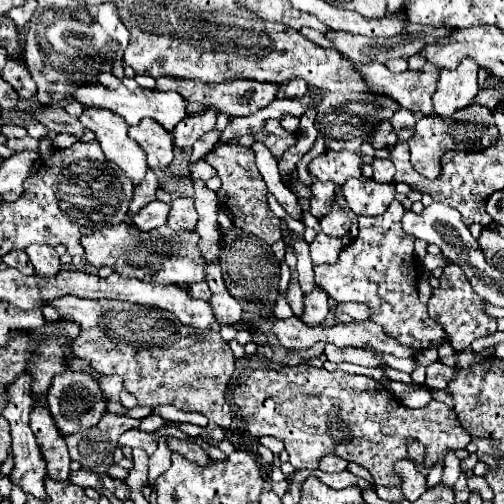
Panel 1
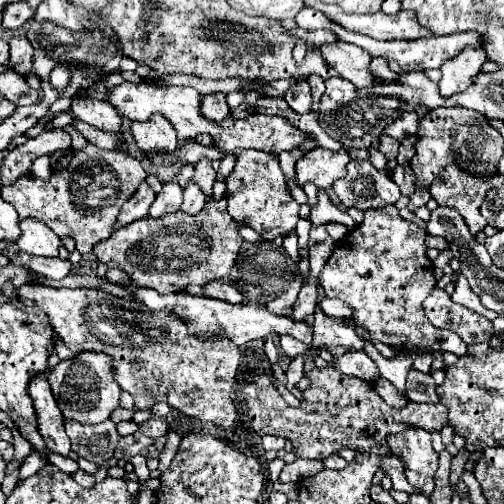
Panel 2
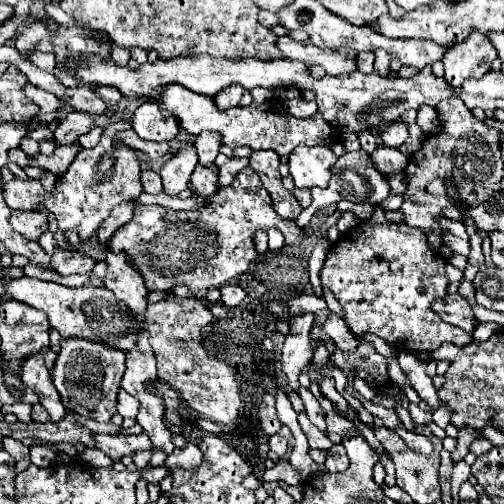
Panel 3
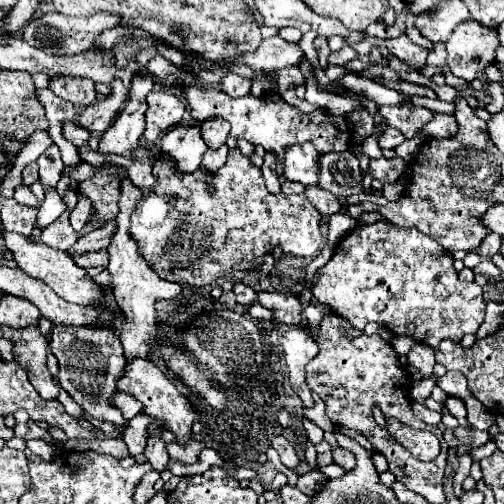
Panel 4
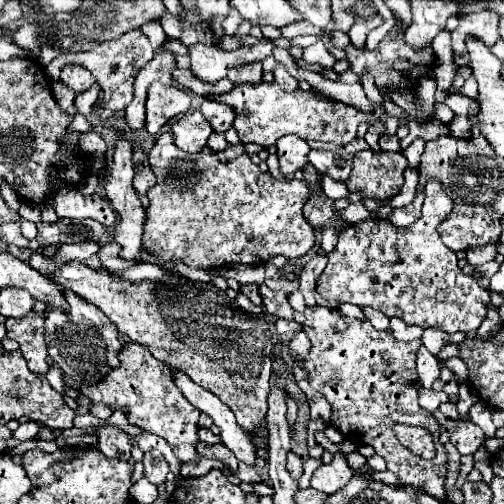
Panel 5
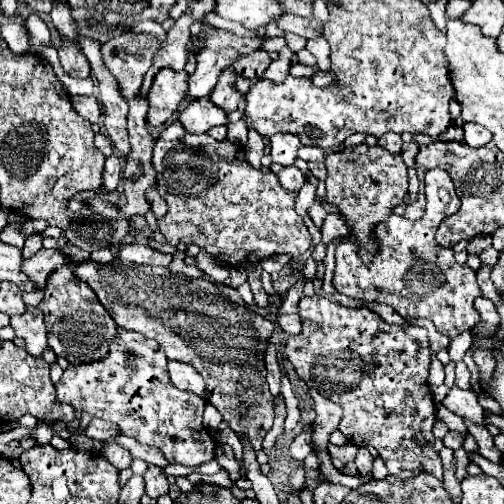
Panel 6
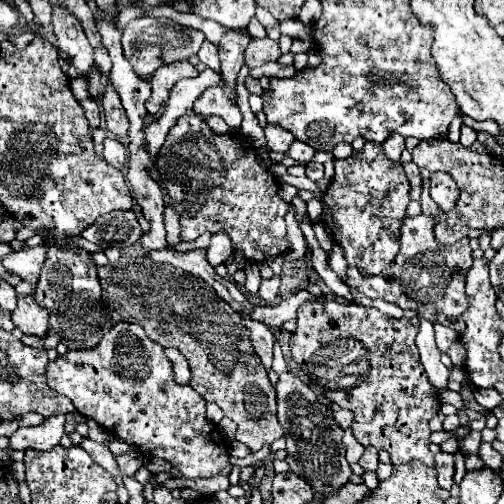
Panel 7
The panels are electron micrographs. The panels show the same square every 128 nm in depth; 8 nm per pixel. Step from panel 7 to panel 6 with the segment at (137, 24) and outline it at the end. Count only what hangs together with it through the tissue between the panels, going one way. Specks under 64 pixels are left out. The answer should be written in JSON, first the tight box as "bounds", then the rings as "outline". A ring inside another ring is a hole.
{"bounds":[102,22,166,98],"outline":[[[140,22],[136,28],[130,28],[126,32],[122,32],[120,36],[108,40],[106,44],[102,44],[102,52],[104,52],[104,60],[108,64],[108,68],[112,68],[112,74],[118,78],[120,82],[120,88],[124,92],[124,98],[130,98],[134,96],[140,86],[142,86],[142,80],[146,76],[146,72],[150,70],[152,62],[154,62],[154,56],[160,48],[164,48],[164,42],[166,42],[166,30],[162,28],[160,22]]]}

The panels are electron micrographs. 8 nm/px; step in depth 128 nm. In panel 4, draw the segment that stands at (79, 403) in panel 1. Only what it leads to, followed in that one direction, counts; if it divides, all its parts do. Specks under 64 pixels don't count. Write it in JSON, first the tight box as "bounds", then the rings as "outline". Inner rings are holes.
{"bounds":[50,326,126,430],"outline":[[[54,326],[50,332],[50,350],[60,364],[58,382],[62,388],[96,420],[112,422],[116,430],[126,426],[126,420],[118,408],[110,404],[110,398],[116,394],[116,380],[126,368],[124,348],[112,332],[112,328],[100,326]]]}

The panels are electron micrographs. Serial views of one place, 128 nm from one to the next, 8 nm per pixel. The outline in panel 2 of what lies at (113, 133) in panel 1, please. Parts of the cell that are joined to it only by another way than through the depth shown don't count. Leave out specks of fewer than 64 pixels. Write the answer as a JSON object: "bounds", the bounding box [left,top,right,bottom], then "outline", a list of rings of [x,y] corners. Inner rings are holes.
{"bounds":[72,94,120,132],"outline":[[[76,94],[72,98],[72,108],[74,116],[82,122],[88,122],[96,128],[104,128],[108,132],[118,132],[120,130],[120,114],[116,112],[116,108],[112,108],[112,104],[108,104],[106,100],[98,100],[98,98],[86,98]]]}

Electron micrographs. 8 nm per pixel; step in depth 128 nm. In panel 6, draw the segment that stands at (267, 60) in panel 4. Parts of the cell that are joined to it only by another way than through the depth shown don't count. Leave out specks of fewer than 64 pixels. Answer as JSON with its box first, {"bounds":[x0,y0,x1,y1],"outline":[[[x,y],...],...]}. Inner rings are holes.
{"bounds":[188,48,238,100],"outline":[[[202,48],[196,54],[198,66],[196,72],[188,78],[188,98],[196,100],[202,96],[208,96],[212,88],[216,86],[216,80],[220,76],[220,70],[230,66],[238,60],[238,54],[234,50],[208,50]]]}

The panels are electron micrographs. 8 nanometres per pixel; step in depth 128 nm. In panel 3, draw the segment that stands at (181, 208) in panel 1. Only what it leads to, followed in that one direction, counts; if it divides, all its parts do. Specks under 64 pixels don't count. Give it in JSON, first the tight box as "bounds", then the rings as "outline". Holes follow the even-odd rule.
{"bounds":[190,164,218,196],"outline":[[[198,164],[196,170],[194,170],[194,174],[192,174],[190,186],[192,186],[192,188],[196,190],[196,194],[200,194],[200,196],[214,194],[216,188],[218,188],[218,166],[216,166],[216,164],[210,164],[210,166]]]}

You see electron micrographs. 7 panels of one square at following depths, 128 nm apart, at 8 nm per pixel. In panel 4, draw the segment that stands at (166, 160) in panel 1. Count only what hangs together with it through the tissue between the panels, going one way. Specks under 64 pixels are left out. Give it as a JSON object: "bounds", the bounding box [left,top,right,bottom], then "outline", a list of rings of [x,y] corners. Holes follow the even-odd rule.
{"bounds":[144,92,186,142],"outline":[[[150,92],[144,138],[156,142],[168,128],[178,124],[186,112],[186,104],[172,92]]]}

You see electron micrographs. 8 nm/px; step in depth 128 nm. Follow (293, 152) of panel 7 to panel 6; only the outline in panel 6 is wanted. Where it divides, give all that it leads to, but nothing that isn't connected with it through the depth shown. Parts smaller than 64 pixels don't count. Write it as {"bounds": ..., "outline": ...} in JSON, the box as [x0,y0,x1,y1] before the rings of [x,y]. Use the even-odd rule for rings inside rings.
{"bounds":[298,146,324,162],"outline":[[[302,146],[298,150],[298,158],[310,162],[310,160],[316,160],[316,162],[324,162],[324,152],[320,148],[310,148],[310,146]]]}

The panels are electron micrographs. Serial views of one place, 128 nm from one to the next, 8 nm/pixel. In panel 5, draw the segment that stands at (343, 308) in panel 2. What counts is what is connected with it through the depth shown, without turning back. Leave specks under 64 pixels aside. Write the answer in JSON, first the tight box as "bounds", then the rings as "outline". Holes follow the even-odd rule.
{"bounds":[260,284,294,318],"outline":[[[260,284],[260,296],[264,298],[264,308],[270,316],[276,318],[294,318],[294,310],[288,304],[288,296],[284,292],[274,292],[266,284]]]}

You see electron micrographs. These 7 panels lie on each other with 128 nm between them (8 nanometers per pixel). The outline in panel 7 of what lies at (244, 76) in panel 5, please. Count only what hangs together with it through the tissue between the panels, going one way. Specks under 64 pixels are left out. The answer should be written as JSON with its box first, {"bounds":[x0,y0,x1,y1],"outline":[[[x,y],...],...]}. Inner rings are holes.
{"bounds":[244,38,280,68],"outline":[[[262,38],[262,40],[252,40],[246,48],[246,54],[244,54],[244,62],[248,68],[256,68],[256,66],[262,66],[264,62],[270,62],[270,60],[278,60],[280,58],[280,42],[278,40],[272,40],[272,38]]]}

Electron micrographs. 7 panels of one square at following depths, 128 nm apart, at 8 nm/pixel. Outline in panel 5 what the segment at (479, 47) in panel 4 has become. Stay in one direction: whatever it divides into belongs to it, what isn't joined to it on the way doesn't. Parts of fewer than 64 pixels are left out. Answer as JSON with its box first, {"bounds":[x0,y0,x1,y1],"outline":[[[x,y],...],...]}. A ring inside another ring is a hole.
{"bounds":[452,10,500,66],"outline":[[[490,10],[460,16],[458,28],[452,32],[452,48],[454,48],[458,66],[469,66],[470,64],[470,57],[465,46],[468,34],[472,34],[472,36],[484,40],[484,44],[492,46],[500,38],[498,20],[500,20],[500,16]]]}

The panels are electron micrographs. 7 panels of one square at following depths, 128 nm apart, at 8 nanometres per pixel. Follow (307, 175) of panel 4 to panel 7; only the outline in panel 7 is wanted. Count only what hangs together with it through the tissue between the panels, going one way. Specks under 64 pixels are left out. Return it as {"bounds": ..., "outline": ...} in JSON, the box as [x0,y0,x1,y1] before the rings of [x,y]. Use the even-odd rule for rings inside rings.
{"bounds":[264,124,294,152],"outline":[[[266,124],[264,134],[266,134],[268,148],[274,152],[288,152],[288,148],[294,140],[294,136],[288,130],[284,130],[282,126],[276,126],[276,124]]]}

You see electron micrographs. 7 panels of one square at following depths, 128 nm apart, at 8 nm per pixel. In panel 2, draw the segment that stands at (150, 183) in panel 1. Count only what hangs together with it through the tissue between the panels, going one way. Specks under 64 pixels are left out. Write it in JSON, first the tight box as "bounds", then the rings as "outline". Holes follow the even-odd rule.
{"bounds":[112,184,154,230],"outline":[[[142,184],[142,186],[130,196],[130,200],[122,206],[120,216],[118,216],[118,220],[114,222],[112,228],[118,230],[118,228],[122,228],[122,226],[126,226],[126,224],[130,224],[130,222],[134,222],[134,220],[140,220],[140,218],[148,216],[148,210],[150,210],[150,206],[152,206],[152,200],[154,200],[152,190],[148,188],[148,184]]]}

